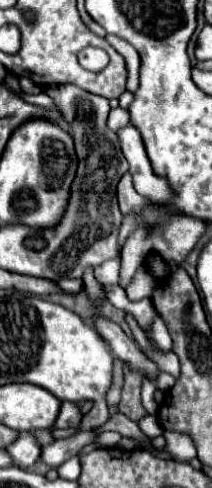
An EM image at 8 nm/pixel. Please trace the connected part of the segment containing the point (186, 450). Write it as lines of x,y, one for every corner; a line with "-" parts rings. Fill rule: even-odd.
164,431
166,437
166,451
176,459
176,461
190,461
196,457
196,447
190,435
186,433
176,433
176,431

